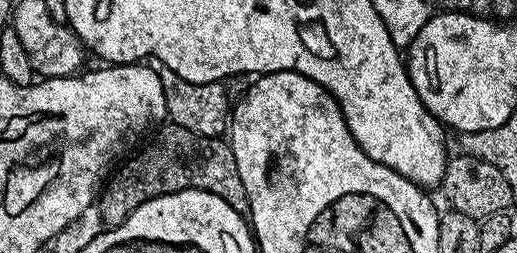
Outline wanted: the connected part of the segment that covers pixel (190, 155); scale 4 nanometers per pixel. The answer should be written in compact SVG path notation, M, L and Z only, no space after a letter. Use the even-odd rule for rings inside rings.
M173 122L163 123L158 130L158 137L131 164L124 165L107 182L106 189L105 184L101 189L96 206L106 228L120 226L120 222L124 222L126 216L132 214L132 210L136 210L136 206L140 206L146 200L189 188L216 194L224 198L224 202L228 202L232 210L249 213L248 194L244 190L244 182L240 182L236 158L225 139L196 134Z

